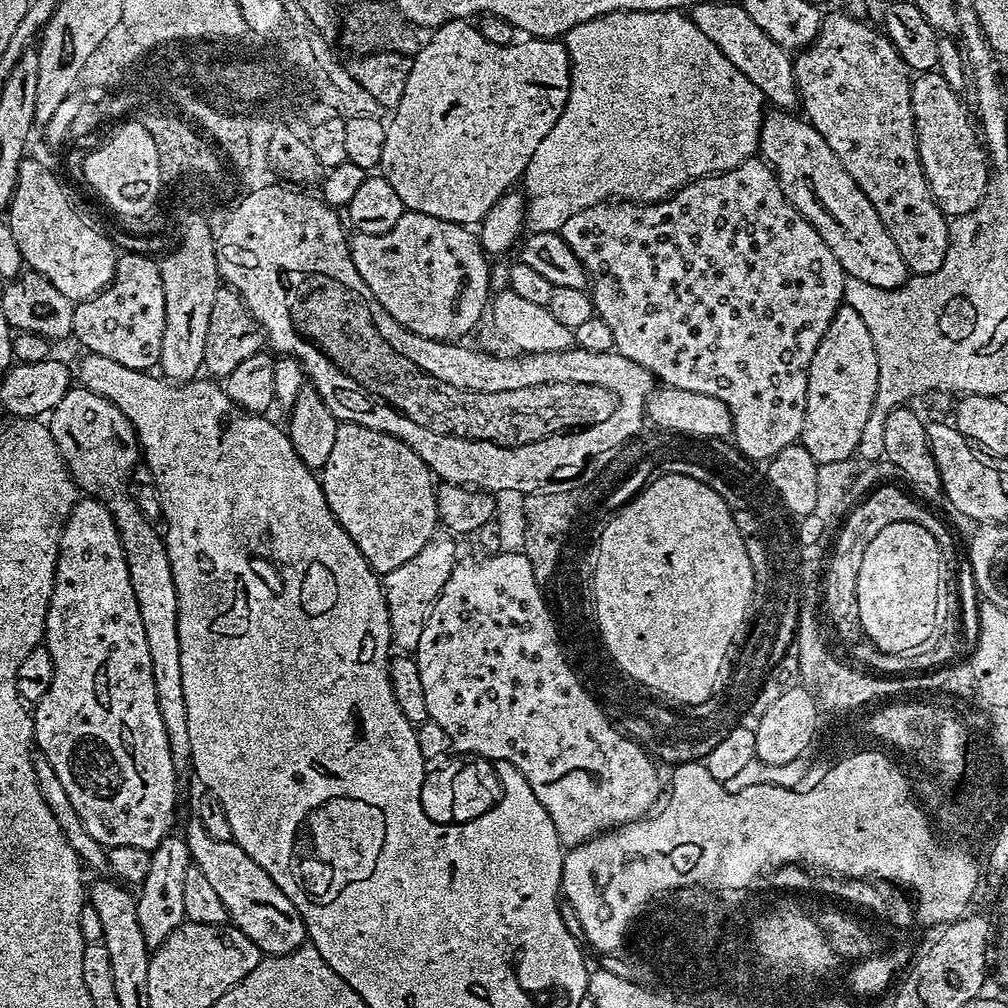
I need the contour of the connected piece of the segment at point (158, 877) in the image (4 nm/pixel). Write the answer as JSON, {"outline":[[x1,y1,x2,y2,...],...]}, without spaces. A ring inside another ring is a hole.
{"outline":[[169,834,158,847,152,849,150,858,150,874,146,874,144,881,138,885,138,895,136,896,136,910,138,912,138,926,142,928,142,938,146,940,146,946,150,950,155,950,170,938,170,934,185,923,186,914,186,870,190,866,188,854,188,842,183,835]]}

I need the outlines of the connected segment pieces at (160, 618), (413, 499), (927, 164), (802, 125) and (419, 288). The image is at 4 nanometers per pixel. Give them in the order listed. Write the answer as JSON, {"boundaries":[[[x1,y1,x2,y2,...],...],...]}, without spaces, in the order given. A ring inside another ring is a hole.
{"boundaries":[[[73,386,68,389,66,398,62,398,62,402,58,402,56,409,50,414,50,419,47,421,50,434,54,438,54,442,60,451,60,457,64,459,64,464,68,467,68,472,72,475,72,479,76,481,81,489,84,488,85,493,91,494,93,497,99,498,103,503,108,505,112,512,112,519,116,521,116,530,120,533,120,545,124,547,124,557,128,563,130,570,130,582,134,586,134,598,138,602,138,610,142,614,142,626,146,626,146,643,150,646,150,670,154,674,154,694,158,694,158,710,162,710,162,726,166,726,166,738,170,742,170,754,172,761,177,770,184,770,192,763,192,751,190,750,190,718,186,718,186,690,182,690,182,654,180,653,180,643,178,642,178,594,174,586,174,574,170,570,170,558,168,557,168,547,164,544,164,537,158,531,155,532,153,521,150,521,140,512,137,501,134,499,133,493,128,493,124,487,127,486,128,478,132,471,136,468,136,463,139,465,142,460,142,453,140,450,140,441,136,439,136,431,131,422,126,418,126,414,122,414,122,410,118,410,118,406,114,406,106,398,102,398,98,394,94,394,88,388]],[[337,423,334,447,318,479,334,518,378,574,410,562,437,532,438,488,432,472,414,449,390,434]],[[939,71,922,72,912,80,912,117,916,120,916,149,920,155,920,165,926,174,932,199,948,218,970,214,970,210,974,210,982,202,988,185,986,149,974,127,973,117,972,120,968,117,968,112,960,99,961,95,950,88,950,84]],[[772,110,760,125,758,152,775,174,782,194,818,230,822,242,830,246,848,276,862,278,870,286,901,288,910,279,910,273,902,254,898,254,898,246,894,246,894,238,890,238,882,218,878,218,878,210,874,210,870,198,850,178,830,146,826,146,826,138,807,119,792,115,796,114]],[[409,212,398,218,398,226,386,234,362,234,356,232,351,237,352,261,362,274,362,282,370,286,370,294,378,298,382,310,394,318,406,330,424,336,427,340,456,342,467,332,476,328,480,319,485,319,490,308,488,292,489,257,480,246,477,233,463,224,446,222,442,218,430,218,430,214]]]}

